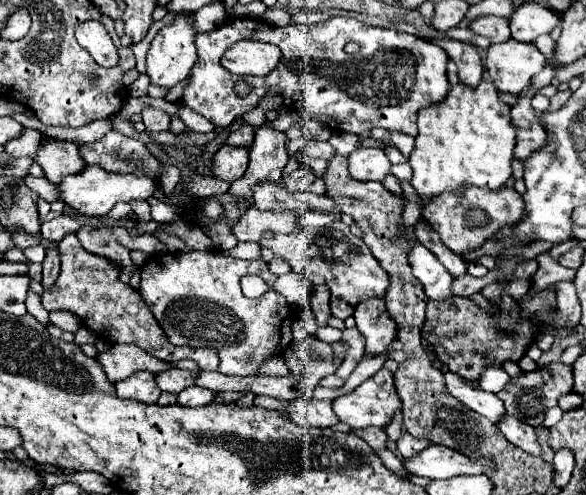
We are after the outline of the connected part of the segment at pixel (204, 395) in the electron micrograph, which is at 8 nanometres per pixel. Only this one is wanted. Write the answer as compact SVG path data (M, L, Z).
M191 386L191 388L185 388L185 392L177 394L177 404L181 406L205 406L211 400L215 400L215 394L201 386Z

